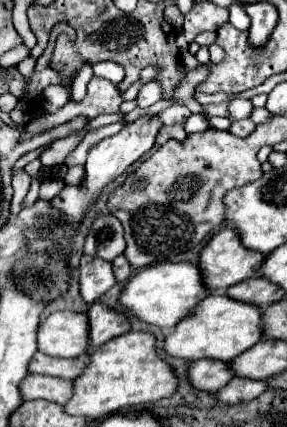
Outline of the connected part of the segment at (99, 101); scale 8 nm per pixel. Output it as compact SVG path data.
M93 76L87 86L87 96L83 102L67 102L59 112L43 114L41 118L31 120L29 130L49 130L49 128L65 124L81 114L87 118L95 118L99 114L113 114L119 110L121 102L123 100L119 96L119 90L115 86L111 86L111 82Z

